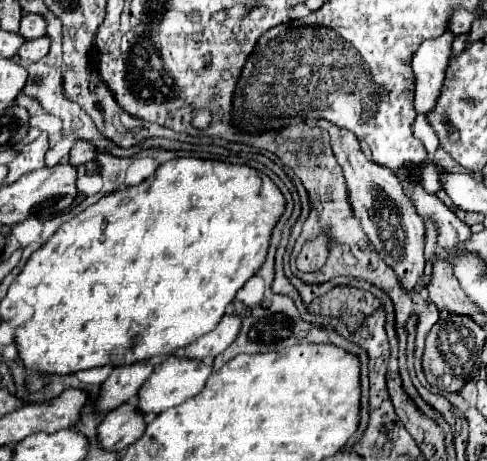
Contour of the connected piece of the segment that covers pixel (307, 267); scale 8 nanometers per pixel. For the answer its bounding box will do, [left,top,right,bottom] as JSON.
[296,233,326,271]

